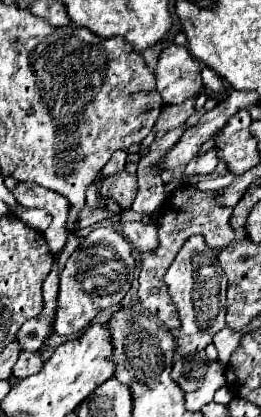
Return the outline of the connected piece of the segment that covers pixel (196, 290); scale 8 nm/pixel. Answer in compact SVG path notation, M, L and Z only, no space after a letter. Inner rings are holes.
M193 235L185 241L185 245L177 253L175 261L171 263L163 279L169 287L169 295L181 319L179 335L175 339L177 353L189 355L193 351L203 351L213 341L215 333L225 327L227 279L225 279L223 269L217 263L217 253L205 245L201 235Z

